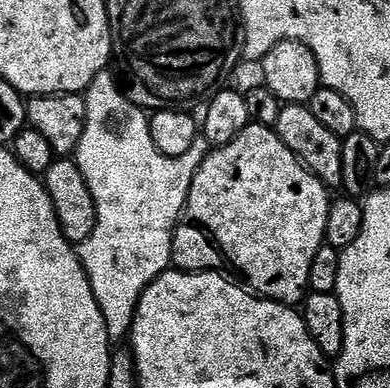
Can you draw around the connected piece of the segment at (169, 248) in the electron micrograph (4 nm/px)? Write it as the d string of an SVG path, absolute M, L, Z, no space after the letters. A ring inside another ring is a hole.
M108 72L100 73L83 94L85 130L77 144L75 160L79 171L83 171L83 179L87 179L87 187L91 187L97 226L95 231L91 231L91 235L87 235L87 239L80 241L76 250L91 283L95 303L99 303L99 311L103 311L109 340L117 343L128 338L141 292L170 268L173 260L173 230L177 228L181 212L190 202L191 183L211 146L208 141L199 139L191 143L191 151L187 151L187 155L163 155L159 147L155 147L155 139L151 139L146 110L138 109L119 88L118 82L109 76Z

